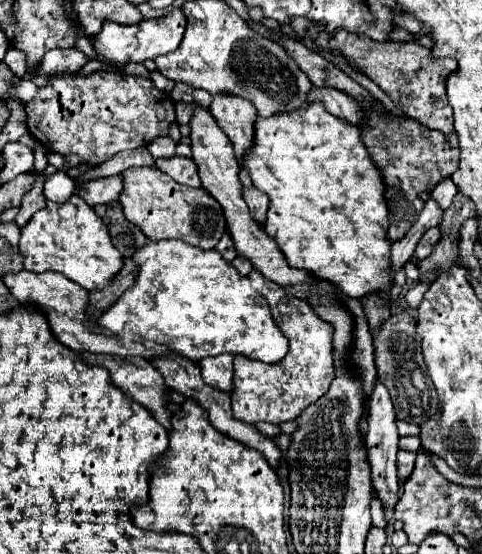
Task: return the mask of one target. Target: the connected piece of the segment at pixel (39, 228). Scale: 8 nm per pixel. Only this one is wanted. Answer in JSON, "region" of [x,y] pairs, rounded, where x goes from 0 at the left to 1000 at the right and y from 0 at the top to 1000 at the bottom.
{"region":[[[147,352],[133,366],[98,363],[93,377],[73,384],[68,395],[44,410],[39,457],[56,489],[122,489],[185,525],[214,522],[255,478],[255,464],[234,446],[214,395],[160,352]]]}

